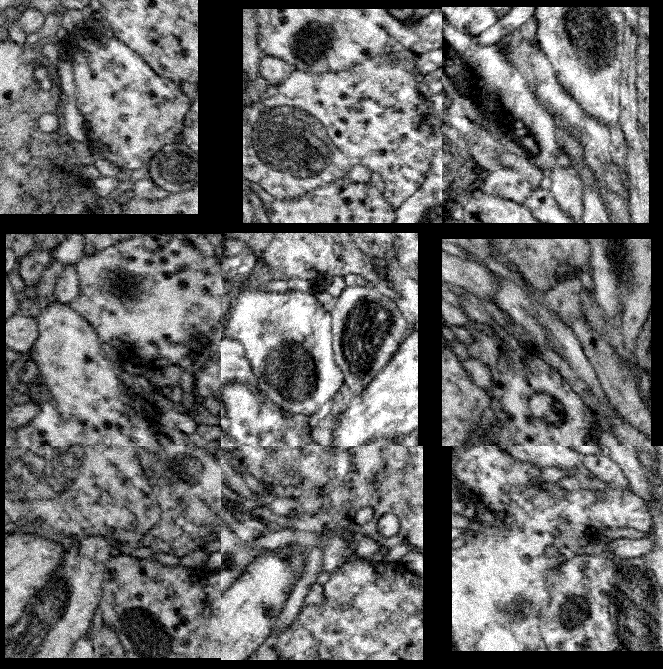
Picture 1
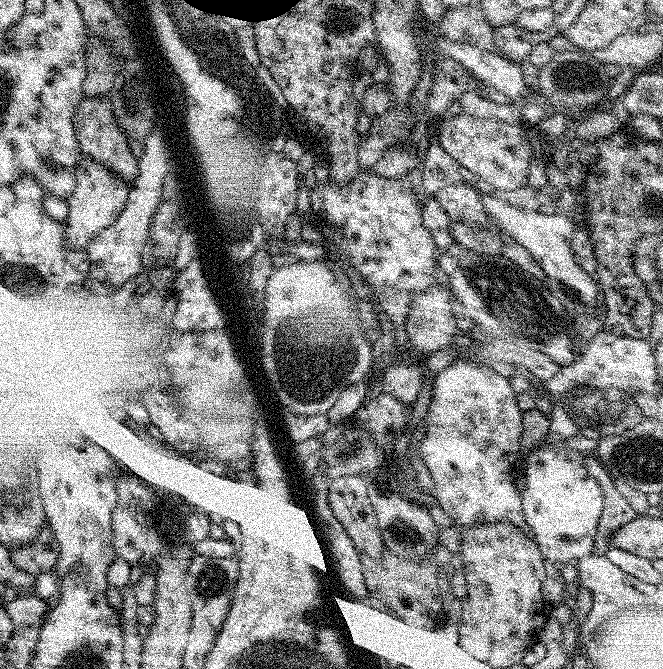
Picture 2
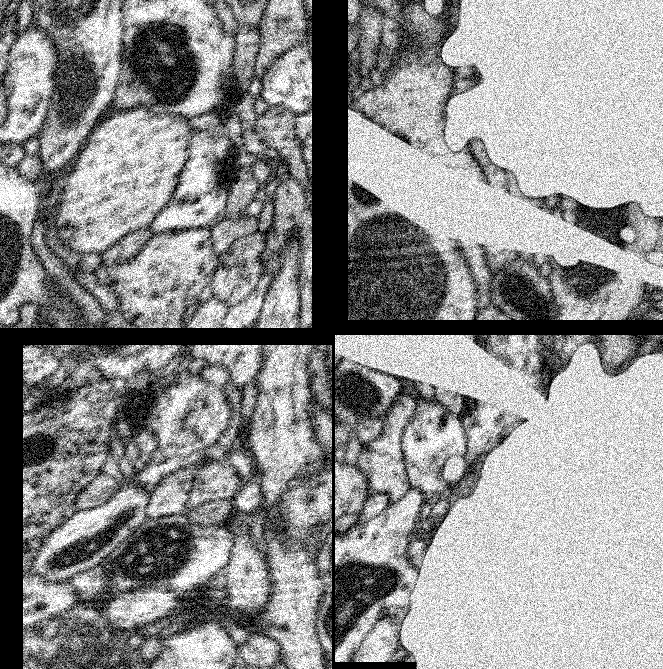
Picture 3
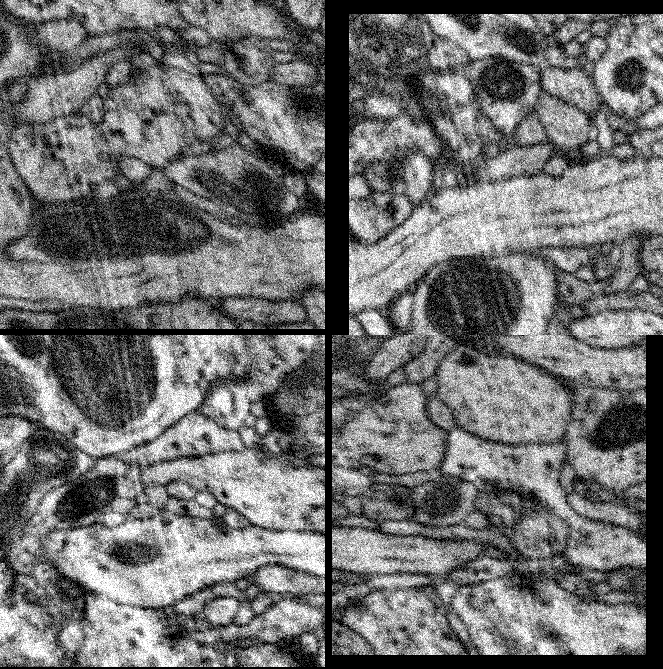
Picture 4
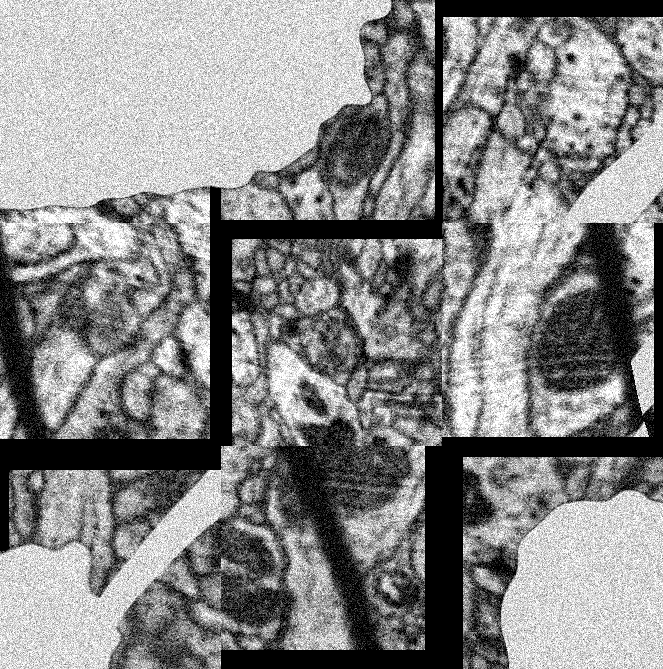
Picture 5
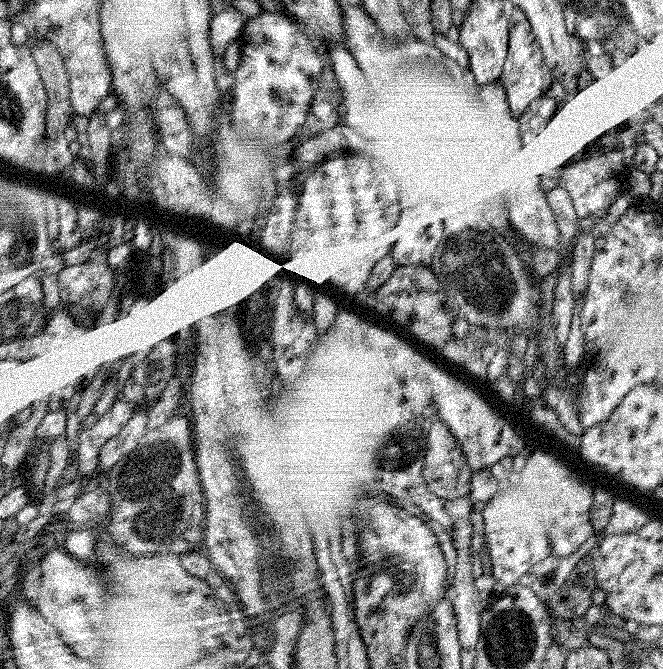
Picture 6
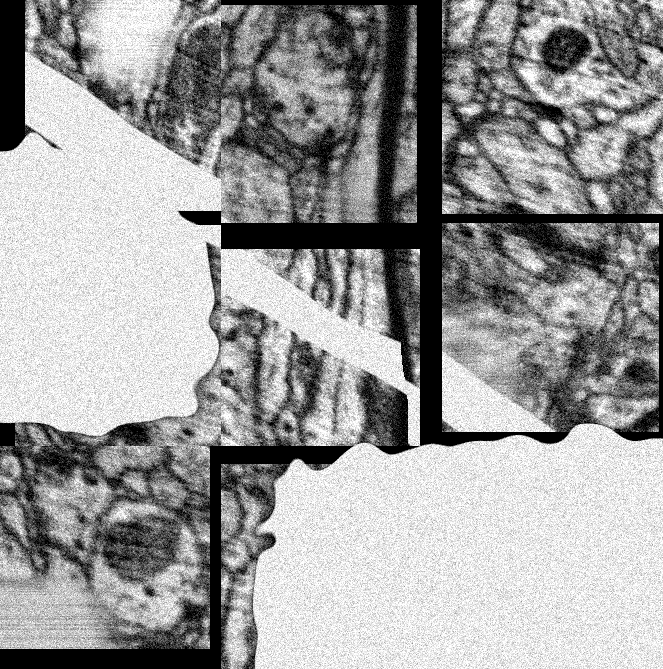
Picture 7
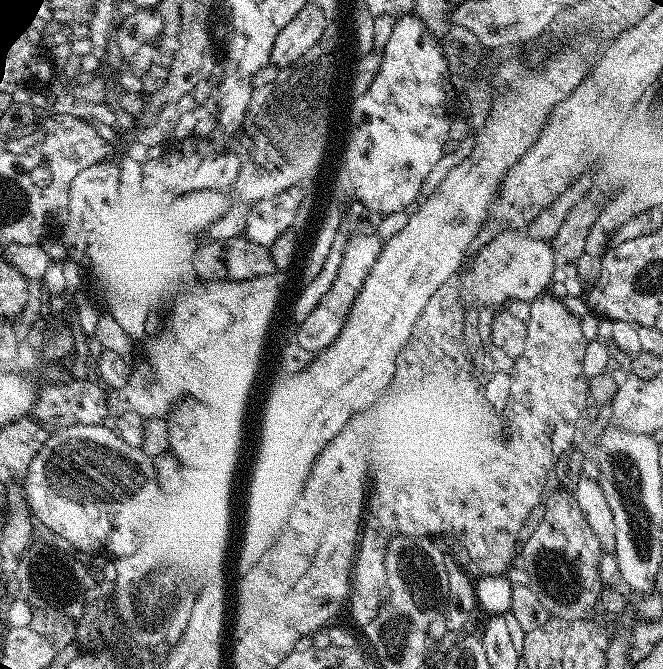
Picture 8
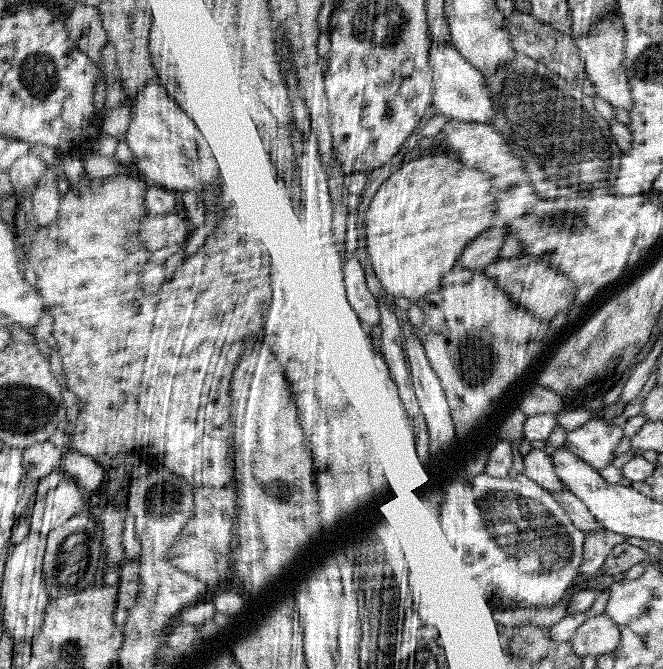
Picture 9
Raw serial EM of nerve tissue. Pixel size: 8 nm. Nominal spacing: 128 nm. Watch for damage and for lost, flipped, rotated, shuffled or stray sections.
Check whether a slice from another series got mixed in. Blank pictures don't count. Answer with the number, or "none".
1

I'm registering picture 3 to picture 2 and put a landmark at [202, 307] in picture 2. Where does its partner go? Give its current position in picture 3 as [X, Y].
[186, 206]

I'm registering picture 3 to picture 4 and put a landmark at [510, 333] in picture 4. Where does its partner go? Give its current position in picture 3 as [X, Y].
[10, 212]

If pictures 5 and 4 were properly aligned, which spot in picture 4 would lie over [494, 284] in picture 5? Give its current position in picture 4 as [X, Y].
[407, 242]

